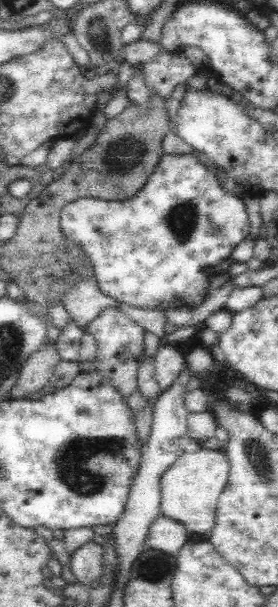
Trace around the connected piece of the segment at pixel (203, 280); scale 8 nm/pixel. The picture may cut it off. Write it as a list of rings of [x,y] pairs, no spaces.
[[[163,151],[160,160],[153,170],[150,178],[146,181],[144,188],[136,196],[128,201],[102,201],[94,198],[84,197],[79,200],[65,204],[60,216],[60,231],[62,235],[80,245],[82,251],[92,262],[95,280],[100,290],[120,302],[140,308],[159,308],[157,305],[163,300],[177,300],[184,309],[193,309],[197,307],[204,299],[204,291],[208,287],[210,278],[207,278],[204,269],[212,269],[217,266],[224,258],[231,257],[232,250],[250,235],[250,221],[244,201],[238,196],[234,196],[222,189],[219,178],[210,168],[205,159],[197,154],[174,154],[170,151]]]

